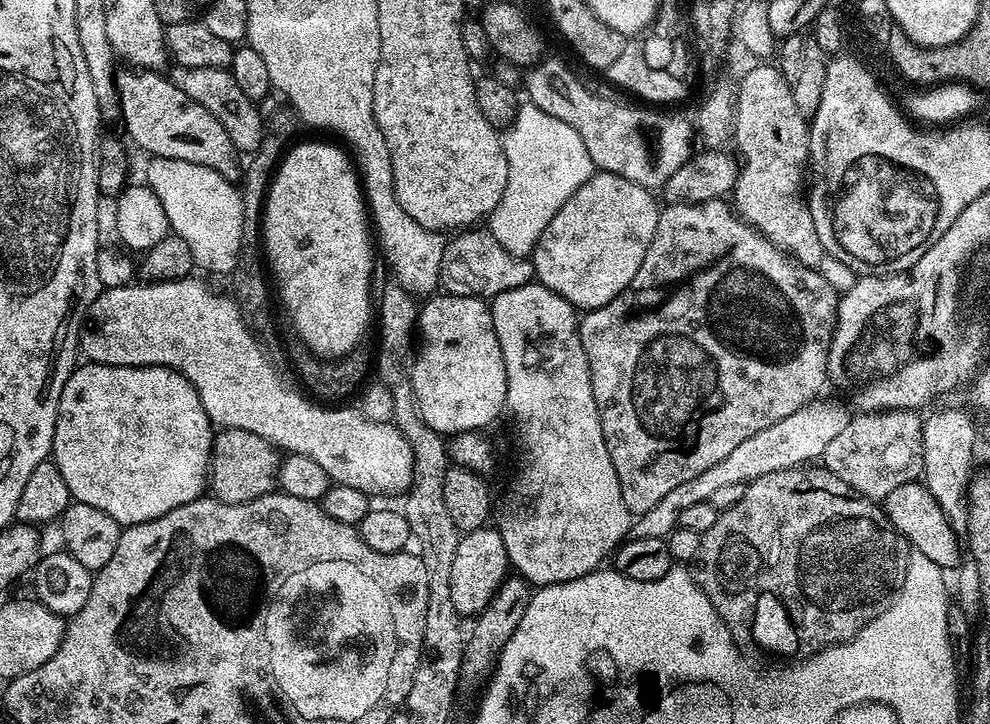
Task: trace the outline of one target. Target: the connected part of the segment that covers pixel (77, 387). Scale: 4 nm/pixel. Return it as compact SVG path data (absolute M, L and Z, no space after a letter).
M81 363L62 390L54 426L51 459L55 460L73 501L94 506L121 526L150 522L205 495L210 484L214 425L194 386L172 368L106 366Z

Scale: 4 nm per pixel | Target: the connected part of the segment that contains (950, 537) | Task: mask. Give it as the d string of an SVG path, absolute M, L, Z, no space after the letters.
M913 482L898 486L898 490L890 490L890 494L882 502L882 507L888 516L888 521L908 539L909 545L915 551L926 554L930 562L934 562L939 568L945 570L955 569L961 563L961 537L960 540L956 537L959 536L957 529L953 528L942 506L925 484Z

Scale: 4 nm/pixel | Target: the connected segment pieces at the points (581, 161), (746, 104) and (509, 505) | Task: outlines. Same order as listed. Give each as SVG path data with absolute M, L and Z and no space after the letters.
M527 102L517 107L516 116L503 133L502 143L508 163L506 190L502 190L500 201L486 217L486 229L503 250L528 258L554 214L562 210L578 186L592 177L594 167L574 126L550 118L550 114Z
M761 62L739 77L740 89L734 92L734 144L736 140L735 151L738 153L739 164L730 200L736 215L763 234L770 243L806 267L820 270L825 267L826 253L818 239L818 230L814 230L814 218L806 199L809 121L800 113L798 106L794 106L791 83L786 81L779 67L772 65L771 68L770 64Z
M531 282L518 286L517 289L506 290L491 297L490 307L494 318L494 330L498 334L498 342L502 346L502 358L506 362L506 402L507 415L512 415L512 424L516 427L516 436L520 439L520 469L516 472L516 485L504 505L499 505L495 517L495 527L502 534L502 546L506 546L508 563L514 569L515 575L527 580L529 585L543 586L546 584L561 584L574 578L582 578L586 574L597 571L604 559L611 557L616 549L624 543L632 531L634 517L628 511L622 498L622 486L618 482L618 474L614 470L614 462L610 462L610 450L606 450L606 438L602 434L602 422L598 414L598 406L594 402L594 390L590 382L590 366L586 362L586 350L582 350L580 330L578 327L578 312L566 298L554 294L546 285Z

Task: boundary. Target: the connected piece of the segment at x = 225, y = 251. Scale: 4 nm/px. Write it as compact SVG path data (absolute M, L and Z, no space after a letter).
M157 156L149 159L146 183L166 210L169 229L186 242L197 269L230 274L238 261L242 242L243 198L241 189L222 174L194 162L182 162Z

